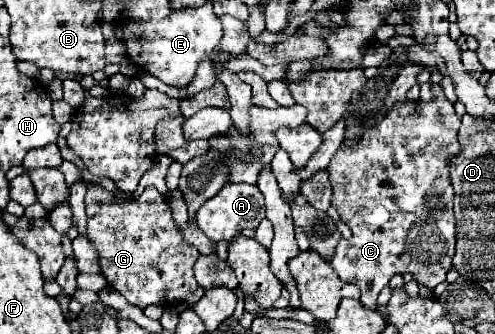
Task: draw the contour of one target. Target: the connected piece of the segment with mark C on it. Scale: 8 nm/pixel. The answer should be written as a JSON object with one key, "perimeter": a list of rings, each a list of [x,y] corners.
{"perimeter":[[[430,84],[430,88],[434,94],[430,102],[396,102],[382,120],[364,126],[356,146],[340,148],[328,166],[334,190],[332,206],[352,230],[350,238],[338,242],[330,266],[342,280],[352,282],[362,290],[360,302],[368,308],[376,308],[380,290],[388,286],[394,274],[410,272],[414,274],[416,282],[436,288],[436,284],[446,280],[446,272],[452,266],[456,232],[452,214],[454,190],[448,176],[448,160],[460,150],[456,140],[460,116],[446,100],[440,84]]]}

